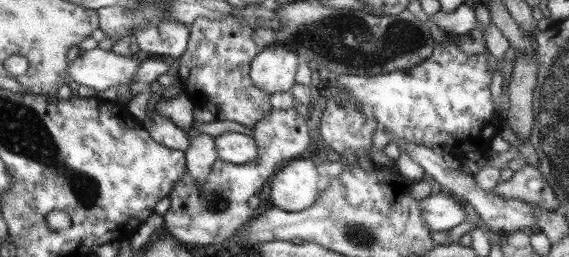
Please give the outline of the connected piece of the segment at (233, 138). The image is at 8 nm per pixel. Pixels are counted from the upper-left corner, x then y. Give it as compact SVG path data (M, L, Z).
M225 132L214 136L215 152L218 159L231 164L249 163L257 157L255 140L245 134Z

